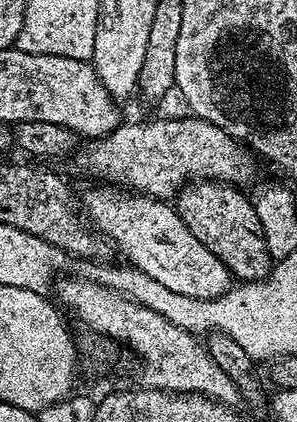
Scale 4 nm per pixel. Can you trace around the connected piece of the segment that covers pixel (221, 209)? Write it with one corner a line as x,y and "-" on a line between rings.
215,180
189,182
180,189
174,207
186,222
190,234
220,259
240,282
265,279
274,267
274,256
268,253
268,240
264,237
261,213
243,196
239,187

